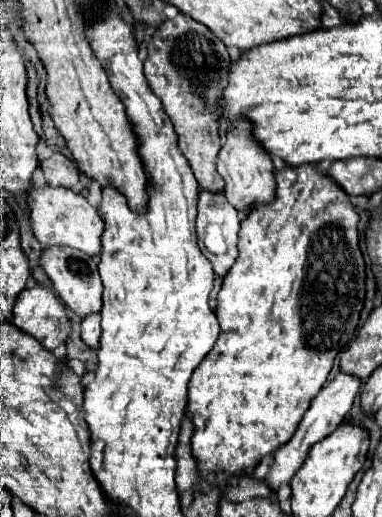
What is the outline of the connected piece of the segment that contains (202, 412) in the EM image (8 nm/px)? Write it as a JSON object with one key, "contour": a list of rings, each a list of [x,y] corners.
{"contour":[[[301,165],[301,171],[295,171],[293,167],[285,167],[283,171],[275,173],[277,179],[277,195],[275,201],[267,205],[255,205],[251,213],[245,217],[241,223],[239,231],[239,257],[229,269],[229,273],[223,279],[223,287],[217,297],[217,309],[215,317],[219,321],[219,337],[215,347],[207,353],[207,357],[197,365],[193,371],[193,377],[187,387],[187,411],[193,421],[193,435],[191,435],[191,453],[197,457],[197,469],[201,469],[201,477],[205,477],[211,485],[219,485],[217,473],[221,471],[223,479],[239,477],[249,471],[249,467],[257,467],[263,457],[271,455],[277,447],[285,445],[289,437],[293,437],[297,425],[301,423],[305,411],[311,405],[311,399],[319,393],[323,383],[327,381],[327,375],[333,367],[335,355],[353,339],[353,333],[359,323],[359,313],[363,309],[363,299],[365,299],[365,263],[363,255],[359,251],[359,233],[357,233],[357,223],[359,215],[355,213],[355,207],[351,205],[349,197],[329,179],[325,173],[319,173],[315,165]]]}

